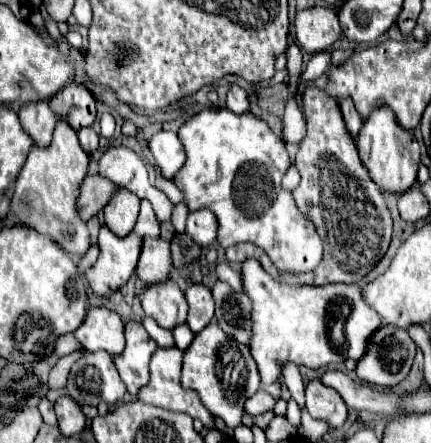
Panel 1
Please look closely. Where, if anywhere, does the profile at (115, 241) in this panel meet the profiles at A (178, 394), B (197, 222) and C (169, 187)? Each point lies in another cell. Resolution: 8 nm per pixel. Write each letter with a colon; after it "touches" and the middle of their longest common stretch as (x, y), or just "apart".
A: apart
B: apart
C: apart

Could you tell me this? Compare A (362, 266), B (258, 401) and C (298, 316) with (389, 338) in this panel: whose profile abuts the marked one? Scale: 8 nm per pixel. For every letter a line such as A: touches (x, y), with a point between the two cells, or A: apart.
A: apart
B: apart
C: touches (368, 342)

